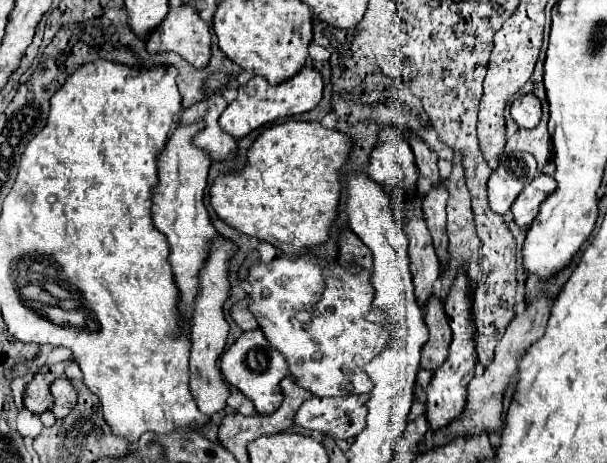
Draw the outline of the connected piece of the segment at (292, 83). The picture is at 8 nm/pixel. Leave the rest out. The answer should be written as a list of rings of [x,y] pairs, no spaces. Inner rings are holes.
[[[306,65],[294,77],[278,85],[270,85],[264,77],[254,77],[250,83],[238,87],[236,99],[228,103],[228,107],[224,109],[218,121],[226,133],[230,133],[234,139],[242,139],[250,131],[266,123],[272,123],[280,117],[290,117],[290,115],[298,115],[298,113],[314,109],[320,103],[320,99],[322,99],[322,75],[318,69]]]

